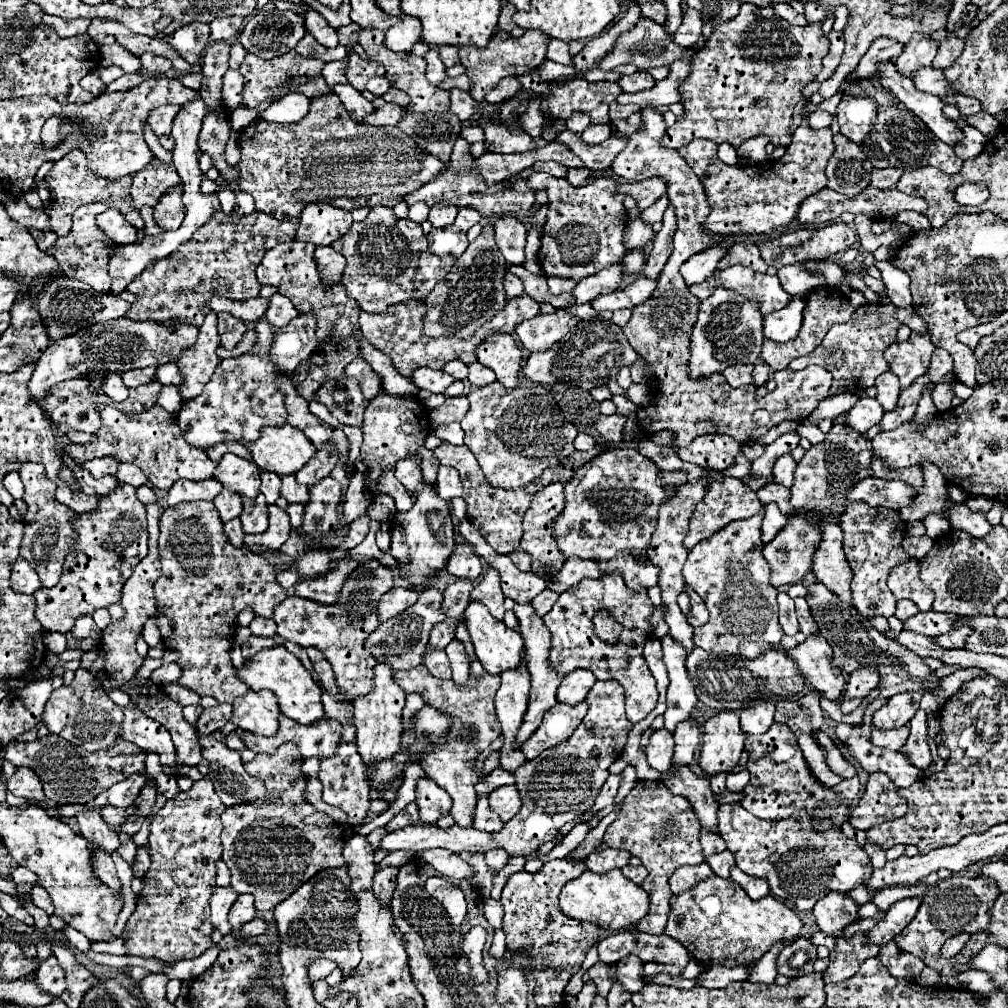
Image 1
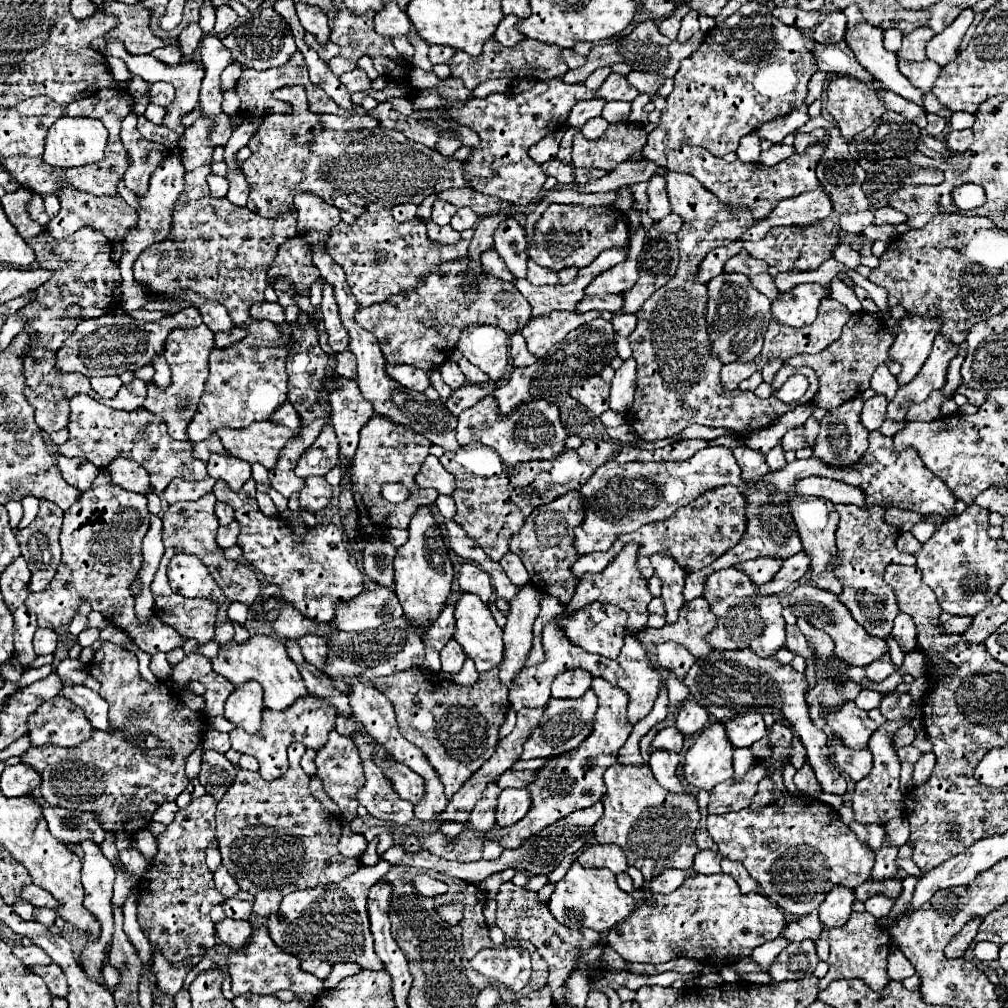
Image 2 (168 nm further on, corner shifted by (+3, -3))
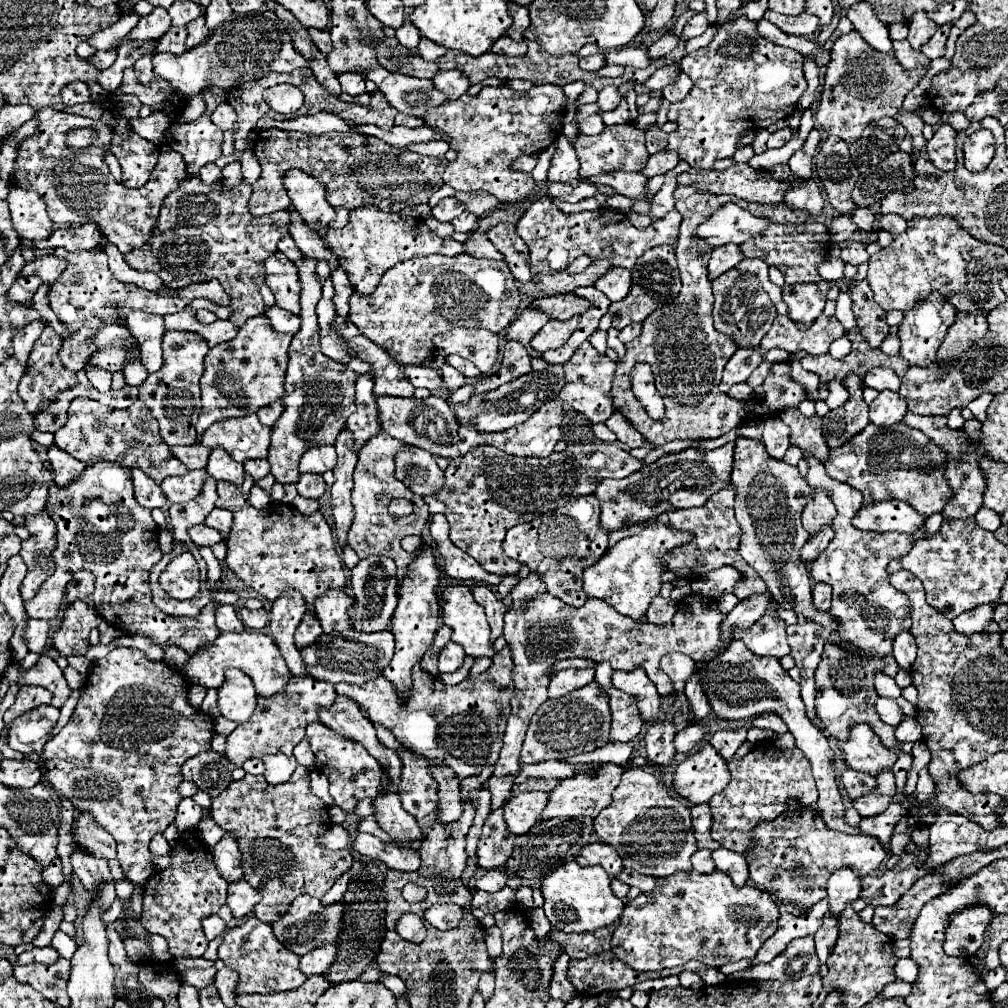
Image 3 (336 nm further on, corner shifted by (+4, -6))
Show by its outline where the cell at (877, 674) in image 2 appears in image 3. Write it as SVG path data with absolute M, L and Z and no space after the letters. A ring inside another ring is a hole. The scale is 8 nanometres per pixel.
M812 456L804 458L810 462L810 470L806 474L808 484L816 488L826 488L830 492L834 506L838 508L838 516L832 522L834 538L830 540L828 548L820 552L820 556L812 562L810 574L816 582L826 582L834 588L830 614L834 614L842 622L840 628L842 640L860 648L872 658L888 656L892 652L892 638L900 630L908 630L912 620L908 596L890 586L886 568L892 560L900 560L902 556L906 556L914 542L910 534L864 532L854 528L852 518L858 514L858 508L862 506L862 494L850 488L848 484L842 484L826 476L822 464L816 458Z

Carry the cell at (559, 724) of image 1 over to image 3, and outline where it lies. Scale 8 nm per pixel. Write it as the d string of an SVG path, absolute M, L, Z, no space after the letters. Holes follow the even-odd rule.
M590 682L586 688L570 692L562 698L546 700L546 704L542 704L542 708L538 708L534 714L534 720L530 720L520 760L526 764L536 764L546 760L566 760L582 752L592 752L608 744L610 722L608 696L596 682Z

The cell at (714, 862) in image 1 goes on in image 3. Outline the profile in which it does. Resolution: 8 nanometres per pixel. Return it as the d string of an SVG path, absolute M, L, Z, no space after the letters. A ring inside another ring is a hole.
M698 850L694 856L692 856L692 866L694 870L702 872L702 874L710 874L714 872L714 862L712 862L712 852L710 850Z

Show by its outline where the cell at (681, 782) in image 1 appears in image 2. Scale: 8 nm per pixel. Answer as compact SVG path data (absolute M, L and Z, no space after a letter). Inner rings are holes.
M655 749L651 753L651 759L649 759L649 767L655 775L655 779L659 781L659 785L663 785L667 791L671 793L685 793L685 789L681 787L681 781L677 777L677 753L671 753L671 751L663 751L663 749Z

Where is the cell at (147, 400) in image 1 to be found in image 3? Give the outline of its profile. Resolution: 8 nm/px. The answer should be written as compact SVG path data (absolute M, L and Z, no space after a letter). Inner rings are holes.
M46 326L40 334L40 338L34 342L34 348L30 352L28 364L26 364L26 372L18 384L18 394L26 404L26 410L32 414L34 424L40 432L56 432L58 428L62 428L66 424L66 412L68 406L74 398L78 396L86 396L86 398L94 398L104 406L110 408L128 408L130 404L134 404L138 400L138 388L136 386L124 386L122 390L110 390L108 394L102 394L98 390L92 388L92 384L88 382L84 370L78 372L70 372L62 366L60 358L58 358L58 350L60 350L60 336Z

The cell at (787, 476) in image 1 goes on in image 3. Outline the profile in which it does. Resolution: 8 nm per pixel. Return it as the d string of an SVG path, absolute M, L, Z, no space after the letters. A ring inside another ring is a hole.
M778 416L764 420L762 442L764 442L764 446L772 458L776 458L776 460L784 458L784 452L790 448L788 436L790 436L790 430Z

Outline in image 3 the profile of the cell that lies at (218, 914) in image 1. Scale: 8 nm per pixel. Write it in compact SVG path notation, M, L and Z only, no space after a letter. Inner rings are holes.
M224 834L222 840L216 844L214 852L214 864L218 868L218 874L222 874L222 878L232 884L234 880L242 878L242 868L240 868L240 850L238 844L234 840L234 836Z

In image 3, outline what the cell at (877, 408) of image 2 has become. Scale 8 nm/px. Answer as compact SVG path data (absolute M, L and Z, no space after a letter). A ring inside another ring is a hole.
M884 390L870 404L870 422L874 426L892 426L906 414L906 400L898 392Z

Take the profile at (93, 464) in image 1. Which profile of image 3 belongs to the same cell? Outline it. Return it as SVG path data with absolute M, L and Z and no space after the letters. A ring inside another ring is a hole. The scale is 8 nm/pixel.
M132 468L132 482L136 486L136 500L140 506L144 508L162 508L166 502L166 496L162 494L160 486L150 480L150 476L146 476L140 468Z

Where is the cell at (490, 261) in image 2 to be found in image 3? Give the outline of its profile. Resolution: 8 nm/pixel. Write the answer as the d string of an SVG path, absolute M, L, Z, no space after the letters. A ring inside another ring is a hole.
M474 232L468 240L466 240L466 254L474 256L474 258L494 258L494 260L504 260L504 256L494 248L494 244L490 244L490 240L478 232Z

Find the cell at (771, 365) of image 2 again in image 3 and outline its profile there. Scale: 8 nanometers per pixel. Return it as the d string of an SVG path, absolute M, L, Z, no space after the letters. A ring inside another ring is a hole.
M764 360L764 362L762 362L762 364L752 372L752 376L750 376L746 382L748 382L752 388L754 388L754 386L760 386L760 384L764 382L766 374L770 372L770 368L772 368L772 362L766 362L766 360Z

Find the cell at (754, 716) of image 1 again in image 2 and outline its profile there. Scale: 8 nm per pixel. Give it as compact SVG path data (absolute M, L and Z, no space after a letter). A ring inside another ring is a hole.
M747 713L731 721L725 721L723 725L727 731L727 739L733 747L751 747L755 741L767 735L761 713Z

